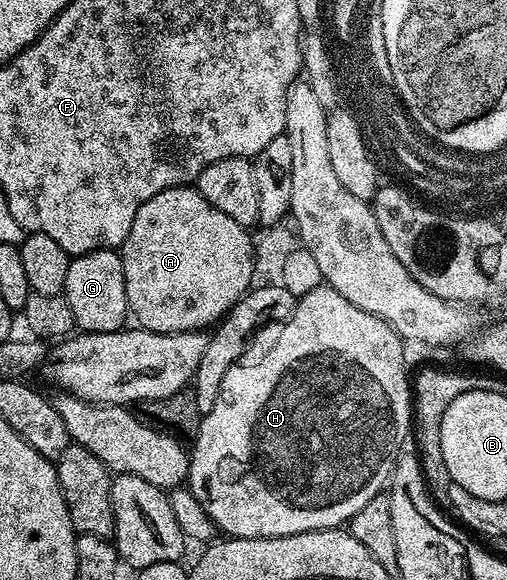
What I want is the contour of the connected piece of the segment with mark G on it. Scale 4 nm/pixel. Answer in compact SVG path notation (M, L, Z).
M99 248L93 252L87 252L81 256L73 256L69 259L68 269L66 270L66 286L62 293L66 298L66 302L70 302L70 310L74 310L74 322L76 323L76 328L79 329L81 333L86 332L119 332L125 327L124 319L129 319L130 309L128 307L128 299L126 298L126 274L122 270L122 258L120 257L119 251L110 248Z

